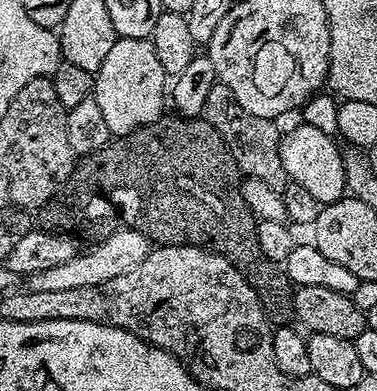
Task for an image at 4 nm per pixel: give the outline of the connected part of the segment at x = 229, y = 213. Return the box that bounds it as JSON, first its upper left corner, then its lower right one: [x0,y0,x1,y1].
[41,115,293,326]

